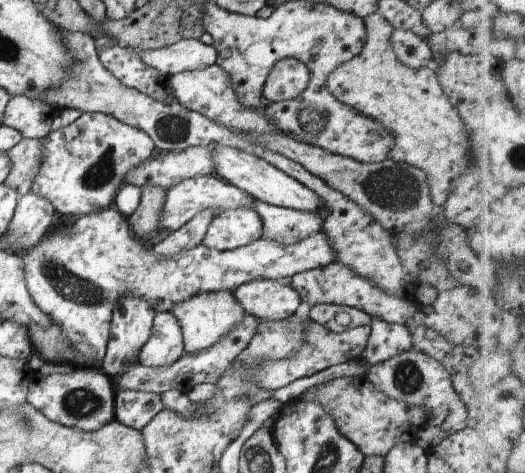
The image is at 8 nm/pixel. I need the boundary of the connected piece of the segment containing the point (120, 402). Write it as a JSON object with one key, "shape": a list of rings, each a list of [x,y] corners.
{"shape":[[[118,391],[113,395],[113,418],[139,431],[163,409],[161,395],[144,391]]]}

